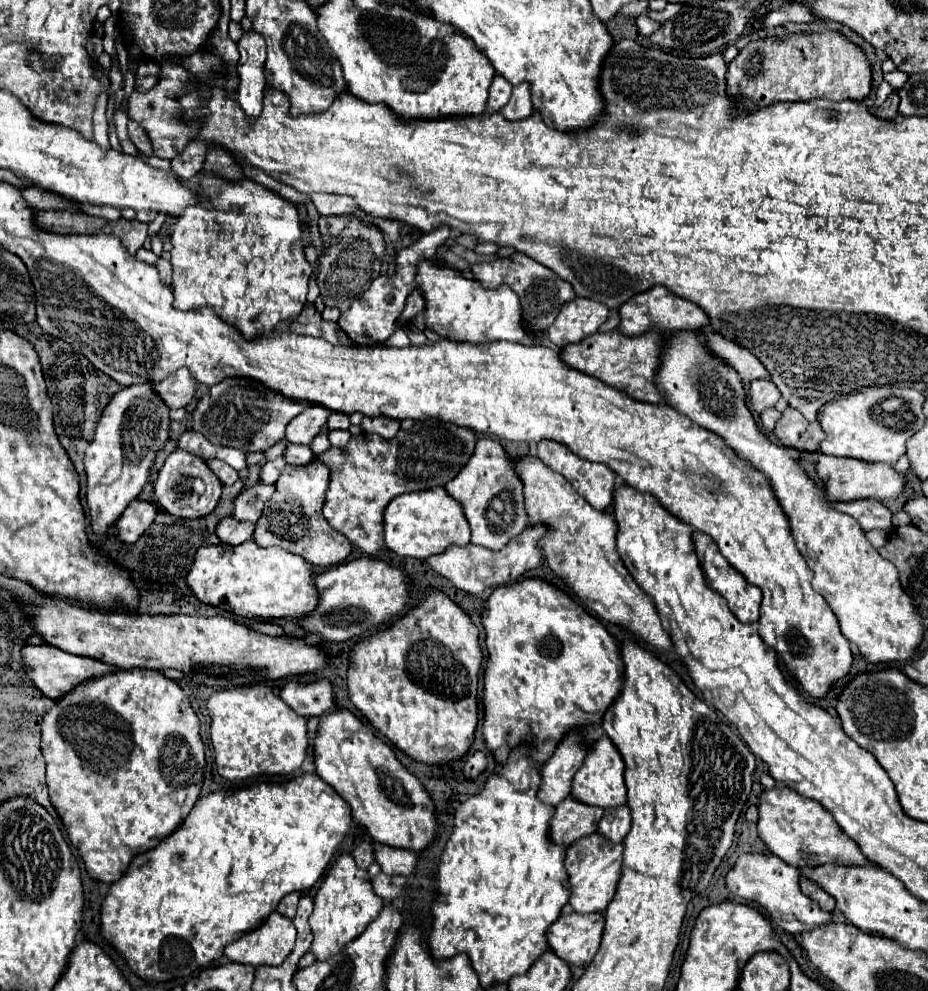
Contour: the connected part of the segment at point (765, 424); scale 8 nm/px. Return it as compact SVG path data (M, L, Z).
M768 407L768 409L764 409L762 411L762 415L760 415L760 423L762 423L762 429L772 437L772 431L774 431L774 427L776 427L776 421L780 419L780 411L776 409L776 407Z

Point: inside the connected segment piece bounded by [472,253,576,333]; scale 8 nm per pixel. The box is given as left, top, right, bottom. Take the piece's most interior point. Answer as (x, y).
(542, 292)

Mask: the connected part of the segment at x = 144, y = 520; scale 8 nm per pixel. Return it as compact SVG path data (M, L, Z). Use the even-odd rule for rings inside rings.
M136 497L116 522L118 538L128 539L128 543L134 543L150 527L154 517L156 517L156 505Z

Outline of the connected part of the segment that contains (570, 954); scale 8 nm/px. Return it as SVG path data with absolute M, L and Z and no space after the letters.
M562 913L554 925L550 925L548 945L558 957L570 965L590 965L600 949L604 931L602 913Z

